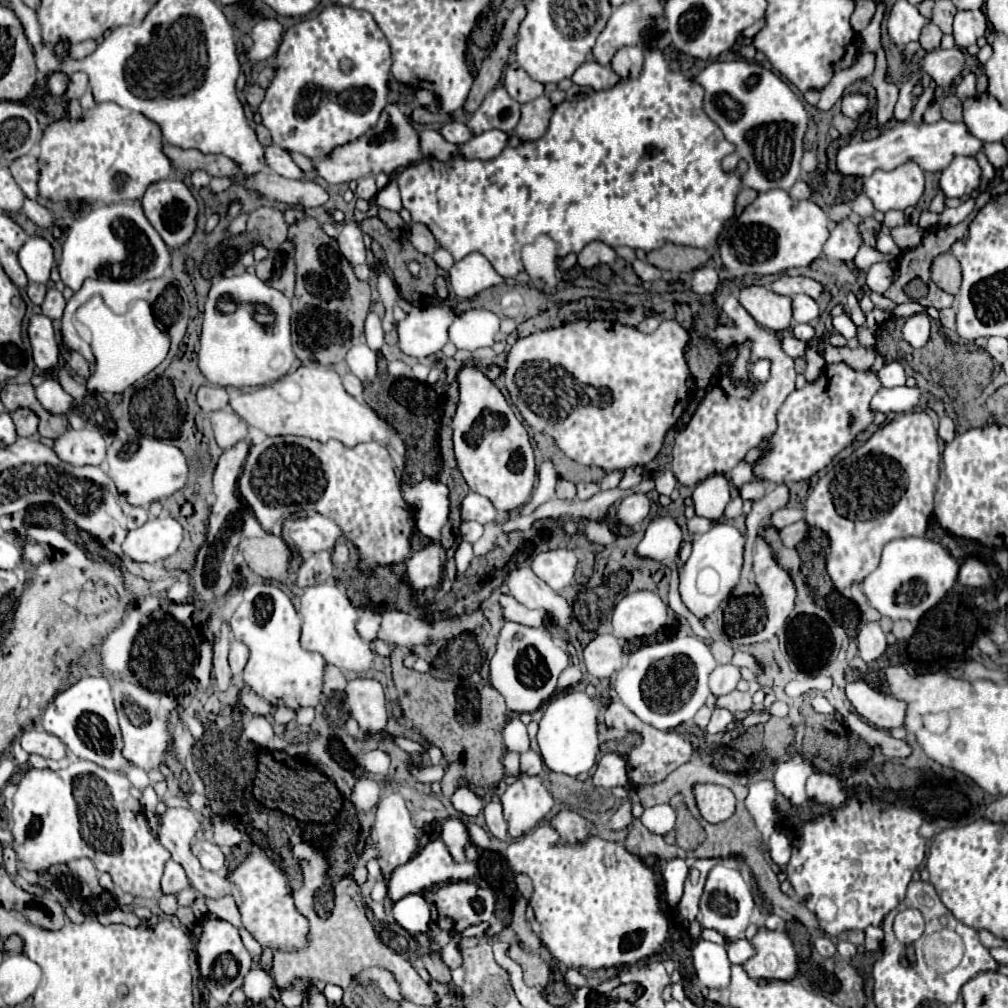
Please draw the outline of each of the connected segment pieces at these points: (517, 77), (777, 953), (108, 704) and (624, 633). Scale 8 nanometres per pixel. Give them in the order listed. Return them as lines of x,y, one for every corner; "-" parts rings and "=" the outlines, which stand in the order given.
510,62
504,68
504,86
508,90
508,94
518,100
520,104
530,102
538,96
544,94
544,84
536,82
534,78
528,78
528,74
524,74
524,68
518,66
518,62
=
758,930
752,938
756,954
744,964
750,978
792,980
798,972
798,956
792,940
780,930
=
82,678
68,690
60,692
46,708
42,716
44,730
58,736
72,754
82,760
90,760
106,770
126,770
128,762
122,758
122,736
116,720
116,710
112,704
110,684
106,678
=
636,590
626,594
614,608
612,626
618,638
650,636
666,624
668,608
652,590

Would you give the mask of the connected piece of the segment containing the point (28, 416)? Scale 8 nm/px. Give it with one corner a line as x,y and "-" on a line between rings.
20,408
16,412
12,412
12,420
16,424
16,434
20,438
32,438
38,432
38,416
28,410
28,408

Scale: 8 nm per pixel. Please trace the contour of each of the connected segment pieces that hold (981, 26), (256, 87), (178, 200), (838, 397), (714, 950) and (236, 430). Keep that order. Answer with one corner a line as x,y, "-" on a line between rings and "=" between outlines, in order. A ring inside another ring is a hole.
964,10
954,16
954,38
960,48
968,48
976,44
980,36
984,36
988,24
982,10
=
252,84
252,86
248,88
246,100
248,100
248,104
250,104
252,108
258,108
260,102
264,100
264,94
266,94
266,90
264,90
260,84
=
164,180
164,182
154,182
152,186
148,186
148,190
142,198
142,208
144,208
146,218
156,228
156,232
162,236
162,240
166,242
166,246
170,250
182,248
196,234
198,202
192,196
190,188
180,180
=
846,364
826,366
814,384
794,390
784,400
778,410
778,430
768,438
772,442
770,454
754,466
754,474
770,482
790,484
794,480
806,480
814,472
822,470
856,438
858,432
872,424
874,414
870,412
868,404
880,388
882,384
878,376
870,370
854,372
-
850,416
856,418
854,426
848,426
=
698,940
691,947
694,968
698,980
706,988
728,988
730,962
726,958
726,946
708,940
=
216,410
210,412
210,422
214,428
214,436
220,448
230,448
234,446
238,440
246,438
246,422
232,410

